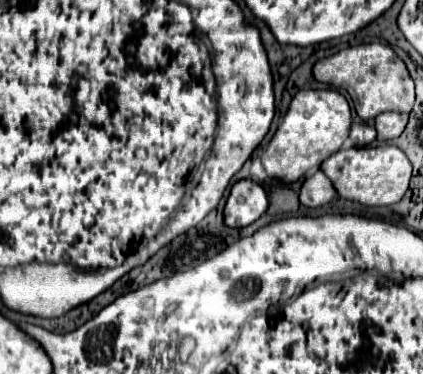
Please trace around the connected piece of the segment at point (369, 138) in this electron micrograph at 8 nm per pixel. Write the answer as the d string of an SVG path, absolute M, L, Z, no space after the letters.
M354 123L350 127L350 141L358 147L370 145L376 139L376 129L370 123Z

